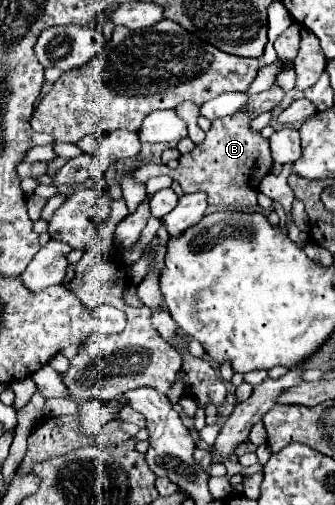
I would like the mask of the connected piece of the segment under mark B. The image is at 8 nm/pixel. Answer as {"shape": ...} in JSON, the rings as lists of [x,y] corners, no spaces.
{"shape":[[[270,89],[270,91],[262,91],[260,95],[252,95],[248,99],[248,103],[236,111],[234,115],[222,117],[218,121],[212,123],[210,131],[206,133],[206,139],[202,145],[196,145],[194,151],[182,155],[178,159],[178,167],[170,169],[168,175],[180,183],[184,193],[196,193],[196,191],[204,191],[208,195],[208,205],[222,205],[226,209],[248,209],[248,207],[256,207],[256,193],[258,193],[258,185],[256,183],[248,183],[254,169],[260,167],[264,163],[264,175],[268,175],[268,167],[272,163],[270,157],[270,147],[268,141],[260,135],[254,133],[250,129],[250,121],[264,113],[270,111],[272,107],[276,107],[282,101],[284,93],[278,89]]]}

